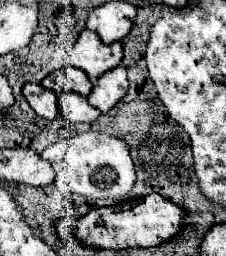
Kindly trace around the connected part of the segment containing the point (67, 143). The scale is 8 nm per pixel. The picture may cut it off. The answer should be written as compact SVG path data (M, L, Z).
M78 133L70 139L58 141L44 149L40 153L42 159L50 161L56 179L54 185L64 191L64 193L76 193L86 199L98 201L98 199L120 199L124 197L134 181L136 181L136 171L134 163L128 151L128 145L122 139L110 137L106 133Z

